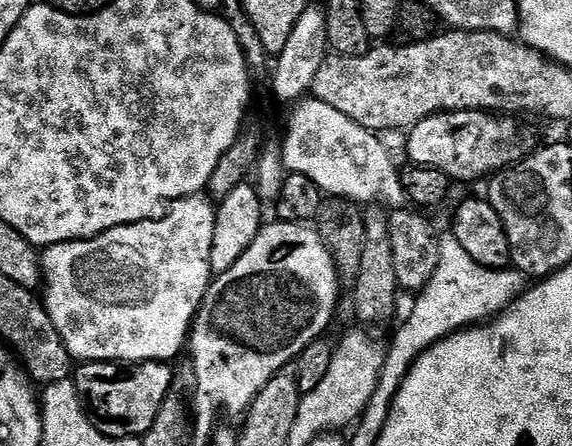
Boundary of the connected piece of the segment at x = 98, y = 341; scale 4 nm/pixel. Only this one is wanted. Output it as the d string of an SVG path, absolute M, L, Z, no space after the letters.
M203 194L191 195L188 199L179 200L176 212L169 219L153 217L145 219L143 223L131 223L122 227L115 227L104 235L97 235L95 239L81 239L75 243L60 243L57 247L43 248L40 255L40 270L42 272L42 302L44 311L50 317L58 337L66 345L73 360L85 363L119 363L131 365L133 363L163 363L172 361L179 351L185 350L189 334L192 330L192 320L204 298L208 288L212 286L213 273L210 265L210 251L214 249L214 229L216 225L217 204Z

